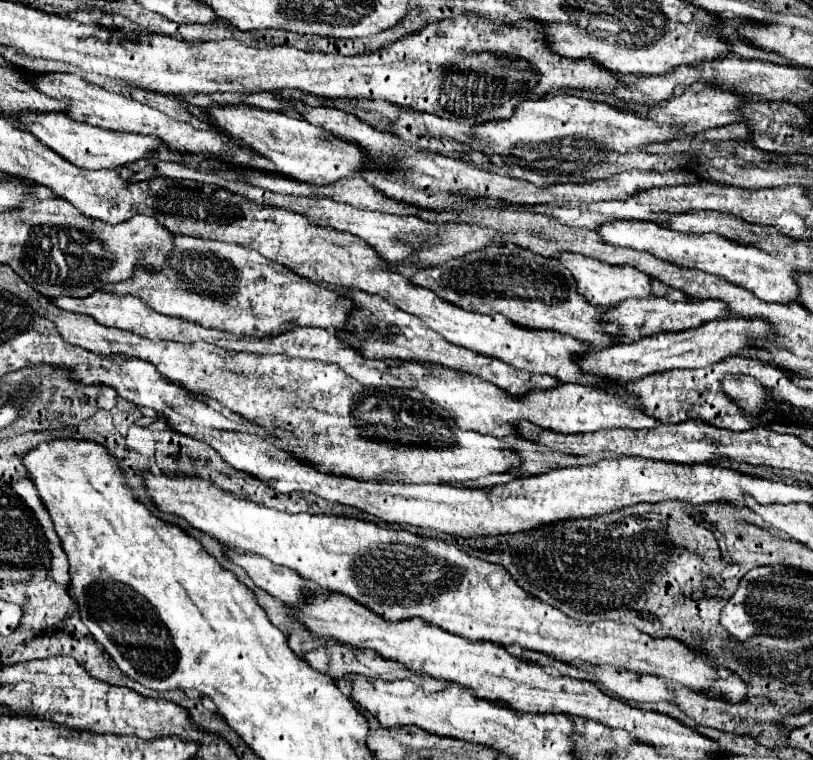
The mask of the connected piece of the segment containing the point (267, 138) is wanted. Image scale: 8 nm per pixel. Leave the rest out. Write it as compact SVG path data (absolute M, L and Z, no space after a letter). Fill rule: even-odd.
M226 104L210 106L208 116L216 118L216 126L220 130L236 136L260 156L272 160L278 172L286 174L288 178L310 182L312 186L330 186L344 176L366 172L366 156L360 146L334 138L320 126L314 126L306 120L290 118L284 112L268 112L248 104Z

